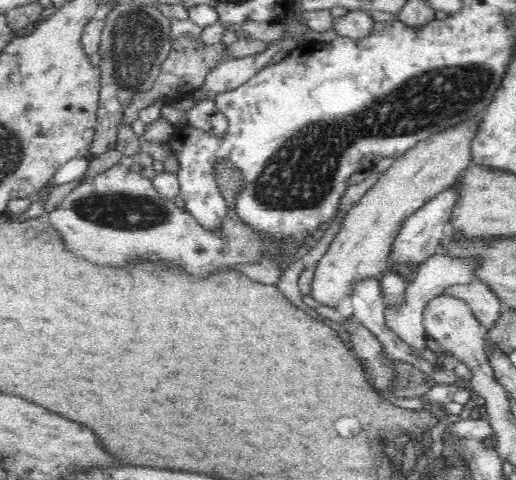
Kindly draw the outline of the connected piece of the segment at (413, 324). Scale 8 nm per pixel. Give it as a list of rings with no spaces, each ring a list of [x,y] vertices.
[[[436,253],[428,257],[424,262],[417,265],[414,276],[407,282],[401,301],[390,303],[384,311],[386,326],[401,338],[406,344],[421,351],[426,348],[426,336],[423,323],[423,308],[427,300],[442,295],[449,286],[455,284],[468,284],[475,282],[473,268],[475,262],[472,260],[456,260],[445,254]]]

